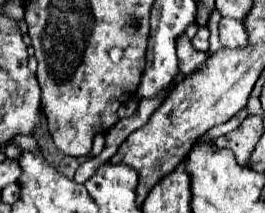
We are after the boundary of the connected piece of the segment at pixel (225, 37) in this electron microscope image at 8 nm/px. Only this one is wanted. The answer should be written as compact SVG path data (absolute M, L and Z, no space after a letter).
M222 18L220 20L220 42L224 48L242 50L248 44L248 34L246 34L244 24L240 20Z

